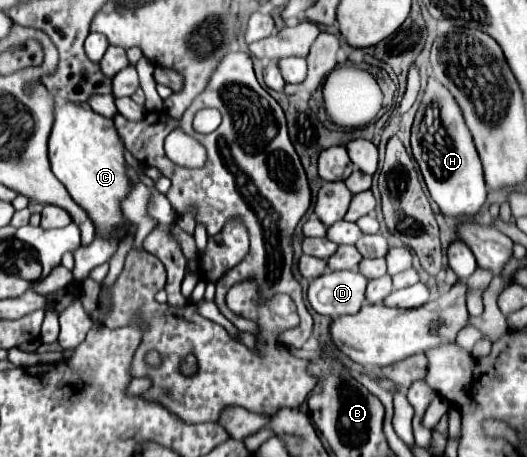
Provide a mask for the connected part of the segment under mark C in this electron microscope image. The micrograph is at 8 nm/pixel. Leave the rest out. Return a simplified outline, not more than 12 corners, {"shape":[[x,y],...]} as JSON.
{"shape":[[58,101],[54,175],[100,237],[128,235],[132,191],[112,119]]}

